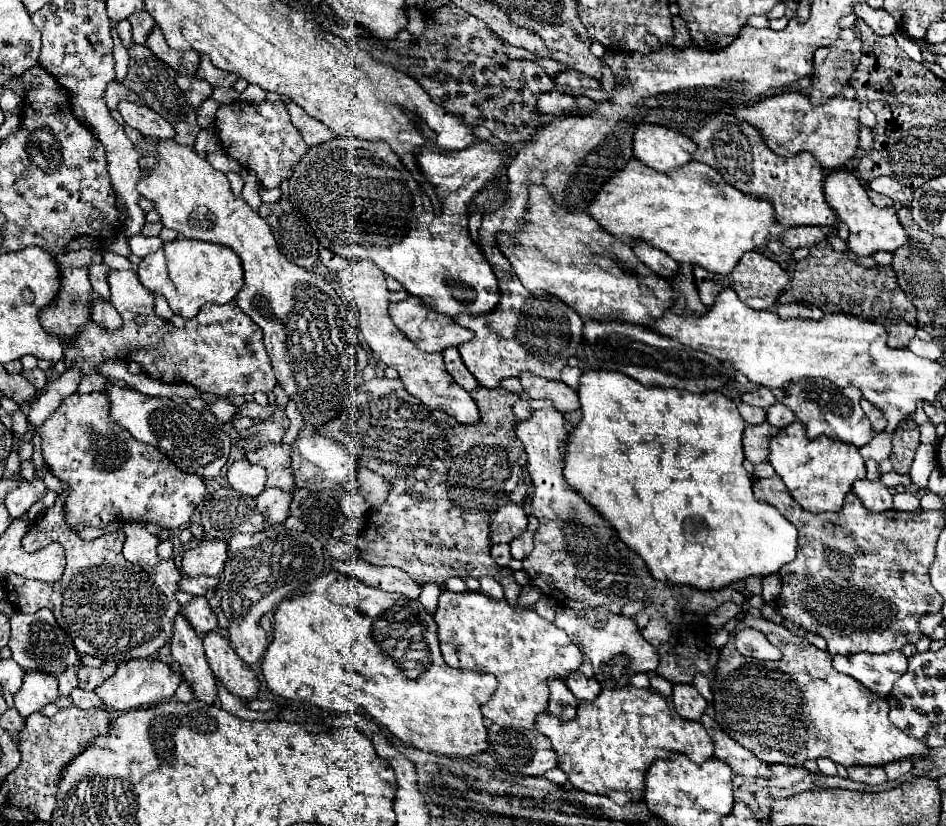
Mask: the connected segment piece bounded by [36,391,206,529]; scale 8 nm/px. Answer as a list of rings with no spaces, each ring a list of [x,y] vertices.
[[[72,393],[36,433],[42,439],[44,465],[70,485],[66,519],[74,529],[78,523],[98,527],[124,521],[154,521],[166,529],[180,529],[204,497],[206,487],[200,477],[182,473],[158,449],[136,441],[110,419],[106,393]]]

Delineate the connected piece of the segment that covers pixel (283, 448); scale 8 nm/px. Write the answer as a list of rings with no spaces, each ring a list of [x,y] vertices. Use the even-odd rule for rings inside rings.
[[[282,443],[266,445],[264,449],[248,451],[246,459],[250,463],[262,465],[266,469],[266,473],[268,473],[266,485],[268,487],[278,487],[286,493],[292,493],[296,487],[292,481],[292,469],[288,465],[288,447],[290,445],[282,445]]]

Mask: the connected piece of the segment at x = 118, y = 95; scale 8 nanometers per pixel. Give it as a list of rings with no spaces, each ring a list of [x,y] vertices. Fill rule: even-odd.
[[[112,81],[104,93],[104,99],[106,99],[106,105],[110,111],[118,109],[118,103],[120,101],[134,101],[138,105],[144,105],[144,99],[142,97],[136,97],[136,93],[132,93],[130,89],[126,89],[124,85],[118,85],[116,81]]]

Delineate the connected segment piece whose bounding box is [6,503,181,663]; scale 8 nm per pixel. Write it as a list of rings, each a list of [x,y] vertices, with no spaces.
[[[58,503],[48,507],[24,535],[22,547],[24,551],[34,553],[52,541],[62,543],[68,559],[64,579],[42,583],[12,575],[6,579],[6,599],[22,613],[32,613],[42,607],[50,609],[56,623],[72,637],[74,647],[82,655],[94,655],[102,661],[116,663],[156,657],[158,649],[172,639],[174,617],[180,613],[174,595],[180,585],[181,573],[172,559],[162,560],[151,569],[140,569],[138,565],[128,563],[122,557],[124,539],[126,535],[118,529],[98,539],[84,541],[78,531],[68,527]]]

